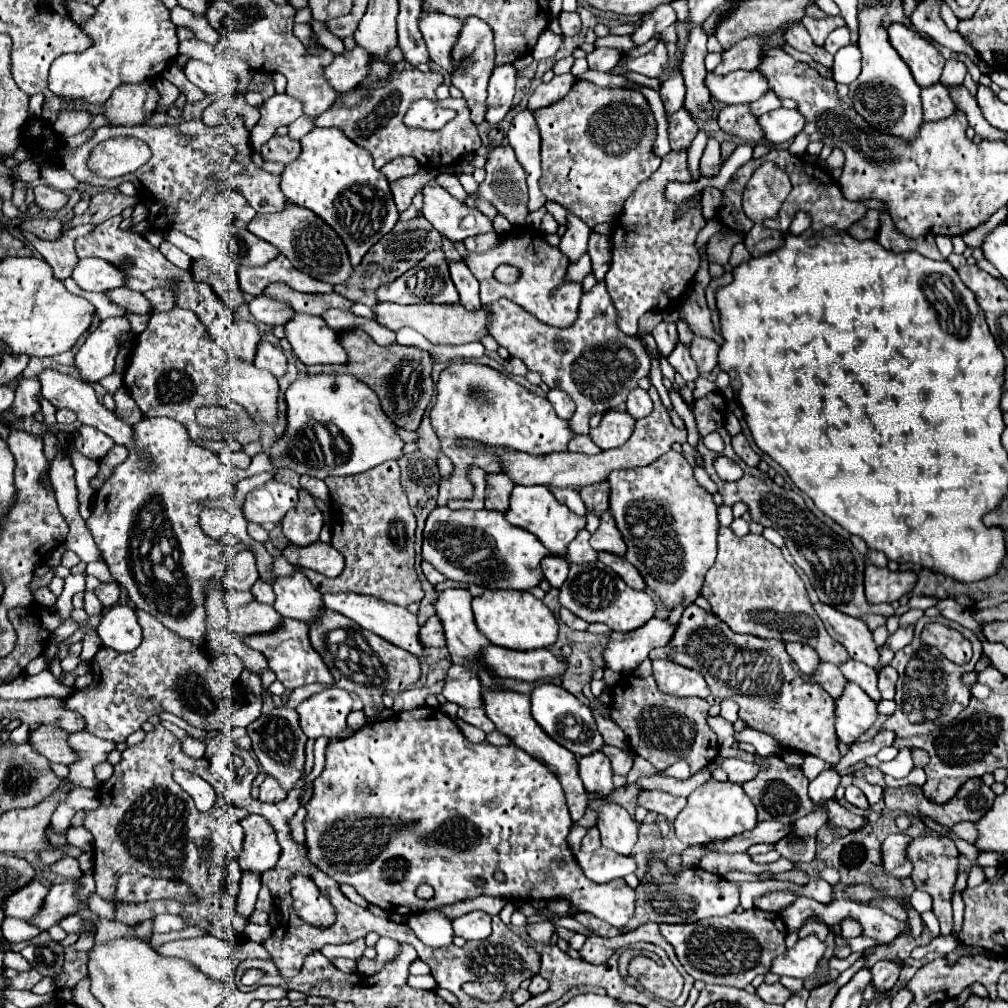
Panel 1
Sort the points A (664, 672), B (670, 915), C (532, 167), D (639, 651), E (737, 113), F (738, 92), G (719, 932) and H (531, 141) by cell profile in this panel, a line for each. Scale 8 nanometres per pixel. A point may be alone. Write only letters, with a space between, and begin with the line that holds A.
A
B
C H
D
E
F
G

